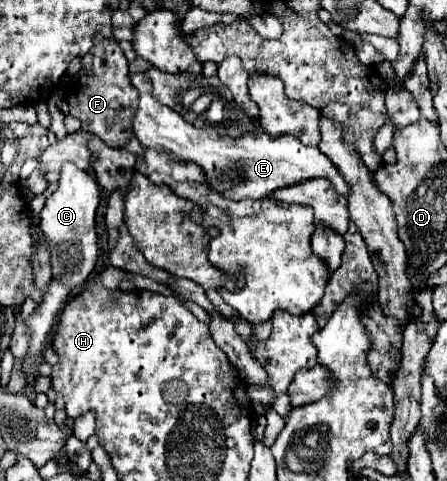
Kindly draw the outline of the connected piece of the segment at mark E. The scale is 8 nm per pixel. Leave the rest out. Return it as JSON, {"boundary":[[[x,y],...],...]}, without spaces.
{"boundary":[[[135,73],[131,75],[133,85],[137,87],[141,101],[139,109],[133,117],[133,131],[135,137],[141,141],[145,149],[159,149],[173,157],[173,161],[181,163],[195,163],[201,167],[209,187],[231,201],[243,201],[243,199],[265,199],[271,197],[273,191],[281,187],[289,187],[293,183],[303,183],[305,179],[319,179],[325,177],[333,183],[337,193],[349,195],[349,187],[337,167],[325,159],[325,155],[317,147],[305,147],[299,139],[293,139],[293,135],[281,135],[281,139],[273,139],[271,135],[265,135],[261,127],[253,133],[245,133],[243,137],[231,139],[229,135],[221,135],[215,129],[197,129],[191,123],[187,123],[179,113],[173,109],[161,105],[153,93],[151,83],[145,75]]]}

